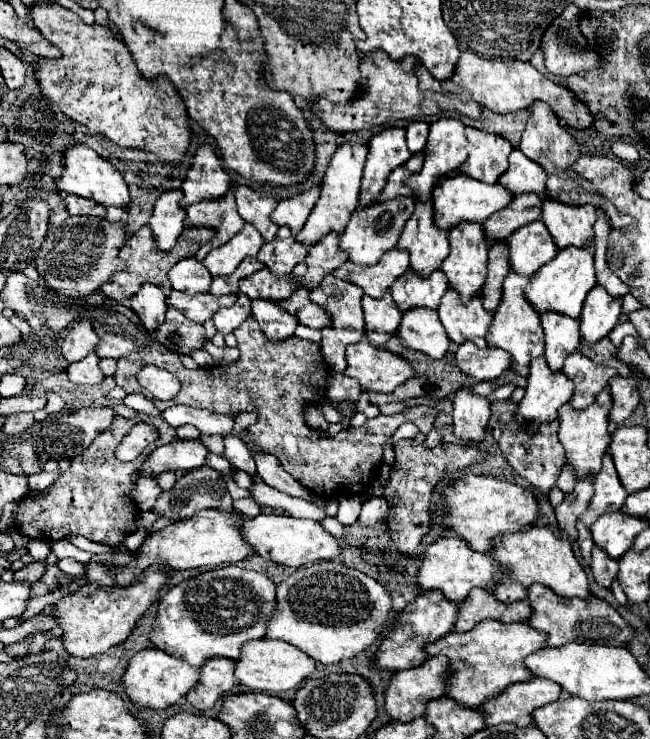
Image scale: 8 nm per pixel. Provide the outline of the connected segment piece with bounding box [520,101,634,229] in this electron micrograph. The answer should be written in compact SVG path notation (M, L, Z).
M538 101L538 103L534 103L534 105L530 107L530 119L528 119L528 125L526 125L524 133L522 133L520 149L522 149L522 153L524 153L528 159L540 163L542 169L546 171L546 175L548 175L548 179L546 179L546 191L544 191L542 197L558 199L558 201L562 201L562 203L572 203L572 205L592 203L592 205L596 205L596 207L602 207L602 209L608 213L608 217L612 219L614 229L620 229L622 225L634 223L632 217L626 217L626 215L618 213L618 211L614 209L614 205L610 205L608 199L604 199L604 197L600 197L600 195L594 195L594 189L592 189L592 185L590 185L588 181L584 181L584 179L572 179L572 177L570 177L570 169L568 169L568 167L580 157L580 147L578 147L578 143L574 141L574 137L568 133L568 129L558 123L558 117L554 115L554 111L552 111L546 103L540 103L540 101Z

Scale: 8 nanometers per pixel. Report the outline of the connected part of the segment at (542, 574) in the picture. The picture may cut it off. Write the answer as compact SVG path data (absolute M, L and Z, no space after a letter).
M530 527L526 531L518 531L518 535L502 535L498 543L494 543L494 559L504 569L504 577L500 579L498 587L494 587L492 595L502 601L502 603L512 603L512 601L524 601L526 599L526 589L532 583L542 583L550 589L554 589L558 595L566 597L588 597L588 579L584 569L580 567L578 559L572 553L572 547L566 539L556 537L550 529L538 529Z

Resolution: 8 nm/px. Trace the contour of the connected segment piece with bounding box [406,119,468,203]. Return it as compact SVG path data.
M438 119L436 123L430 125L430 133L428 133L428 143L422 151L424 155L424 163L422 163L422 169L418 173L414 173L412 177L408 177L406 181L406 187L412 189L414 193L414 201L416 203L424 203L424 201L430 201L432 197L432 189L436 185L436 181L444 175L448 175L450 171L458 169L466 157L468 157L468 149L466 149L468 141L464 137L464 125L458 121L458 119Z

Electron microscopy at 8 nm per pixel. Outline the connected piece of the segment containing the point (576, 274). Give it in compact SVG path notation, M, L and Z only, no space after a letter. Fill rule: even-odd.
M594 245L582 247L582 249L566 247L566 249L558 251L558 255L550 263L542 265L538 269L538 273L534 273L530 277L530 283L524 289L524 297L530 299L530 305L538 313L554 311L554 313L578 319L580 311L582 311L582 303L584 303L588 291L594 285L596 285L596 275L594 275Z

